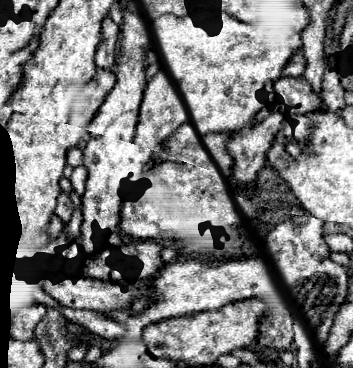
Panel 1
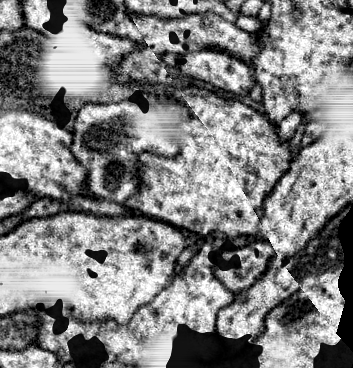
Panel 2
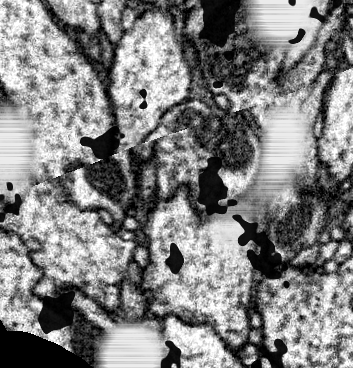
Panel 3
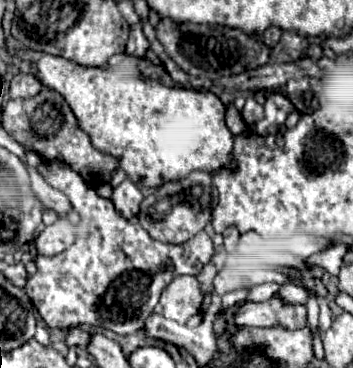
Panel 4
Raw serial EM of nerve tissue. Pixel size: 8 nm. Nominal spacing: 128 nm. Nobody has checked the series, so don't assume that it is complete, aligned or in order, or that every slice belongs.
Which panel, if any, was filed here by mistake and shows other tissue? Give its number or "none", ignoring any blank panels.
4

